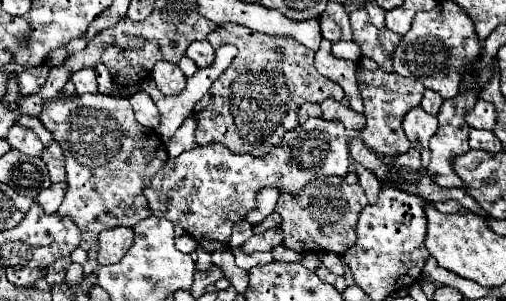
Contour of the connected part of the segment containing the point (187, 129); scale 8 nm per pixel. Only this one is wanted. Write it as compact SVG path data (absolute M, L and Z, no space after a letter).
M187 117L183 125L177 129L177 133L171 137L171 141L167 143L167 151L169 151L169 157L177 157L187 149L191 151L195 147L199 147L195 141L195 119Z

